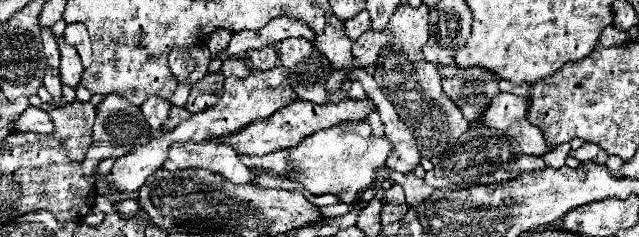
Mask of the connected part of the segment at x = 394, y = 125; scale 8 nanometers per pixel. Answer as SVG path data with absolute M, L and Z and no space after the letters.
M353 69L349 75L349 81L359 81L363 85L365 93L377 103L381 121L385 125L385 137L393 145L389 159L387 159L387 167L391 171L399 171L403 175L411 173L421 163L421 155L417 151L417 145L415 145L411 131L399 119L395 107L387 101L387 97L379 89L377 81L369 73L365 73L365 69Z

